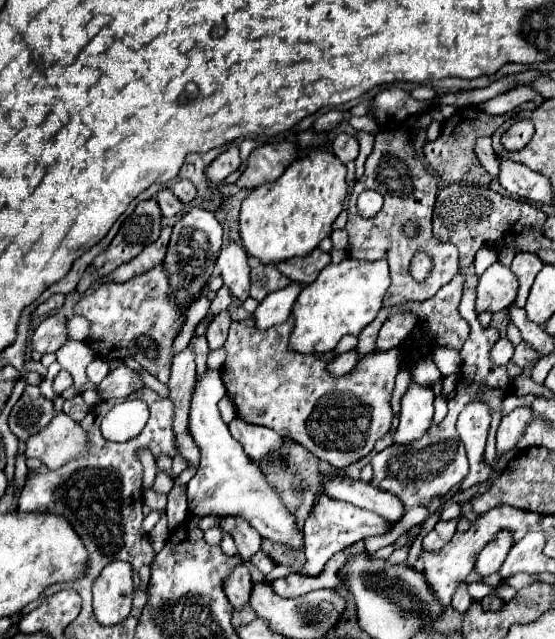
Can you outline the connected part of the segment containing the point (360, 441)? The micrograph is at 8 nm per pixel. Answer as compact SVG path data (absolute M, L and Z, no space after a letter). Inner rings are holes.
M294 317L270 329L258 329L256 325L232 321L228 341L224 343L228 357L222 367L222 381L226 385L228 397L236 405L236 415L240 419L252 425L270 427L280 437L290 437L292 441L306 447L318 459L328 461L332 467L344 469L350 463L366 457L374 449L374 443L390 431L390 423L394 417L390 409L390 397L394 389L394 377L400 371L398 365L402 361L402 351L390 349L384 353L368 353L356 363L356 367L350 373L334 377L328 373L328 361L324 361L320 355L302 355L290 351L288 343L292 329Z

